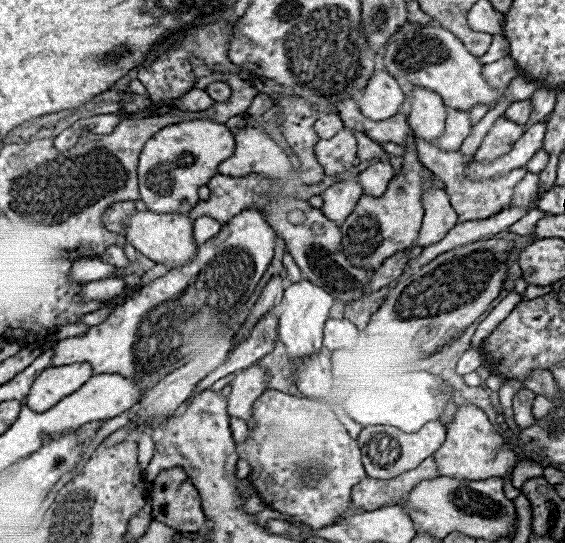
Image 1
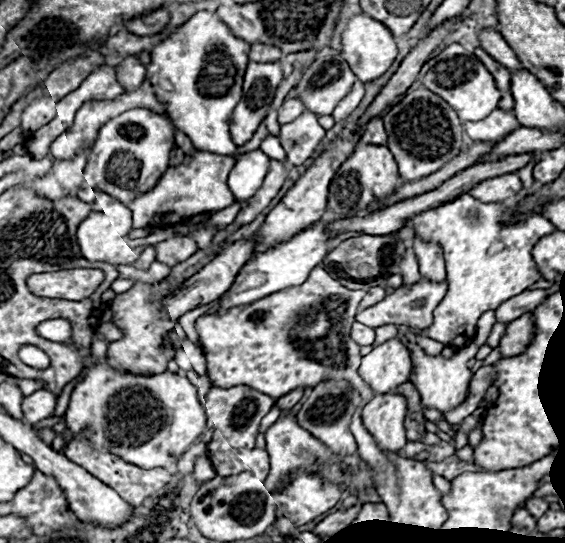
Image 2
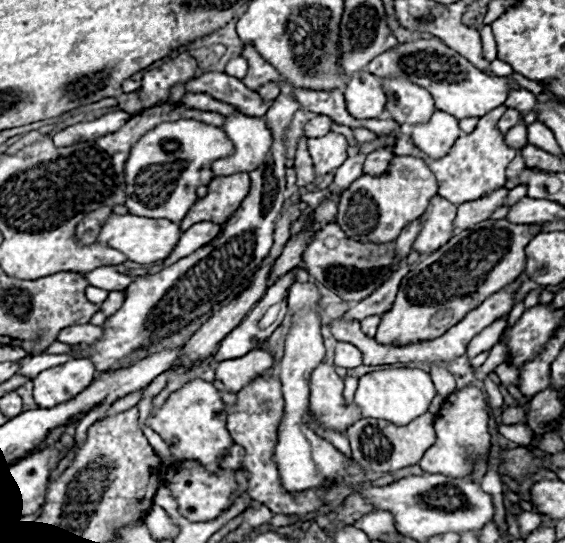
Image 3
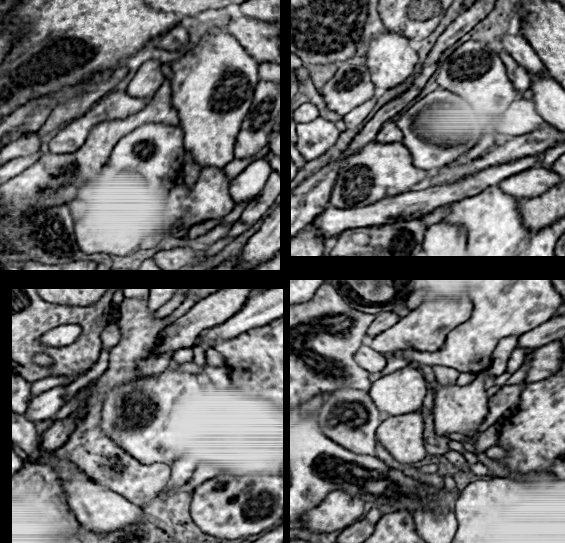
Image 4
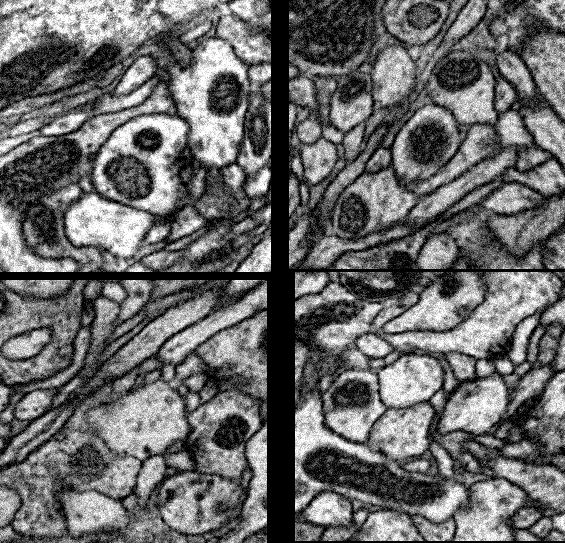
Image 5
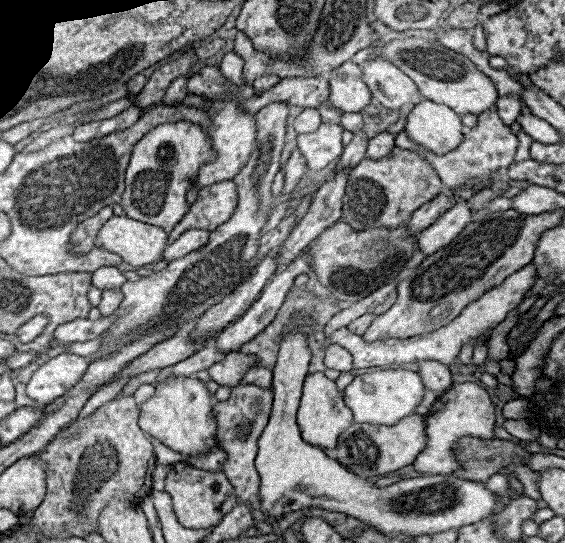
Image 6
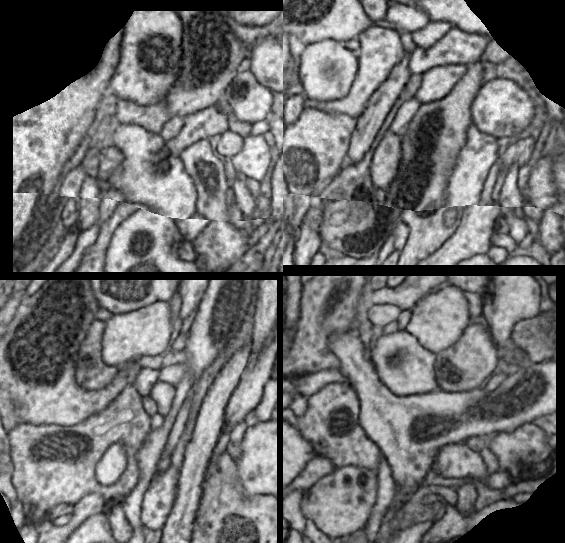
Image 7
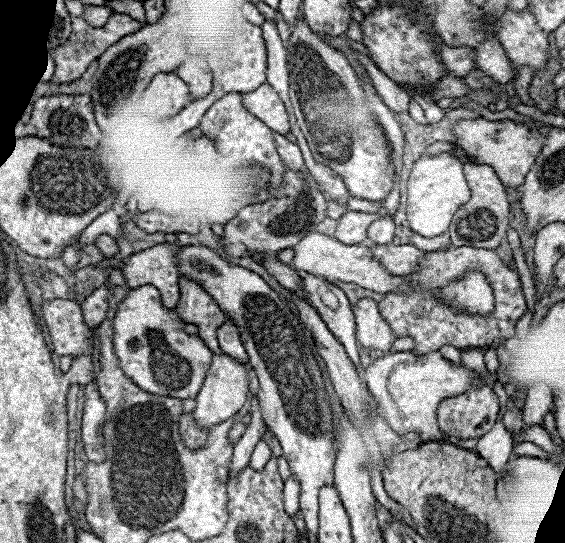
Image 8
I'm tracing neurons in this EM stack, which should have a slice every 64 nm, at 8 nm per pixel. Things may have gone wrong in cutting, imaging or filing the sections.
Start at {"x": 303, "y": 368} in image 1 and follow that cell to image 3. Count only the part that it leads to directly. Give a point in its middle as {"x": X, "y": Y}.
{"x": 327, "y": 403}

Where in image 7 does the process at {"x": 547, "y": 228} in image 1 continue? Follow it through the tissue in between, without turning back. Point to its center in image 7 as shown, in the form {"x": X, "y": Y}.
{"x": 438, "y": 82}

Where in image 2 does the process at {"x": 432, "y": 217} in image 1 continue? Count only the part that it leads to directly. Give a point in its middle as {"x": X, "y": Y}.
{"x": 431, "y": 260}

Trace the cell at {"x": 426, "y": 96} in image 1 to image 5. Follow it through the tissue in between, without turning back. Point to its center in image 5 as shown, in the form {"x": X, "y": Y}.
{"x": 394, "y": 77}

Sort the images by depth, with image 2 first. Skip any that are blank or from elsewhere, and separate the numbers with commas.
2, 4, 5, 7, 6, 3, 8, 1

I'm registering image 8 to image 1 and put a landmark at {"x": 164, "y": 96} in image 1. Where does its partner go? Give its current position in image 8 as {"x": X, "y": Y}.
{"x": 83, "y": 333}

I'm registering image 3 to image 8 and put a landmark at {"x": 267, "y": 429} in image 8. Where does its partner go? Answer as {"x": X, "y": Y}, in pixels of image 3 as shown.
{"x": 124, "y": 293}

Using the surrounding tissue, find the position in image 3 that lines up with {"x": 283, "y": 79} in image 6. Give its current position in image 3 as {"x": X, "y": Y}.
{"x": 290, "y": 84}

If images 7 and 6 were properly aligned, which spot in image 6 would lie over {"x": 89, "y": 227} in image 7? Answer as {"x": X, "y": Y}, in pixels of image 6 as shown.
{"x": 139, "y": 106}

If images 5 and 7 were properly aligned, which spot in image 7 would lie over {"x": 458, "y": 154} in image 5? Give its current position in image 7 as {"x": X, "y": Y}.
{"x": 362, "y": 68}

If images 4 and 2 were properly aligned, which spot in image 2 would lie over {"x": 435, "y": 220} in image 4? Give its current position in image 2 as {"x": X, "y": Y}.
{"x": 420, "y": 227}

